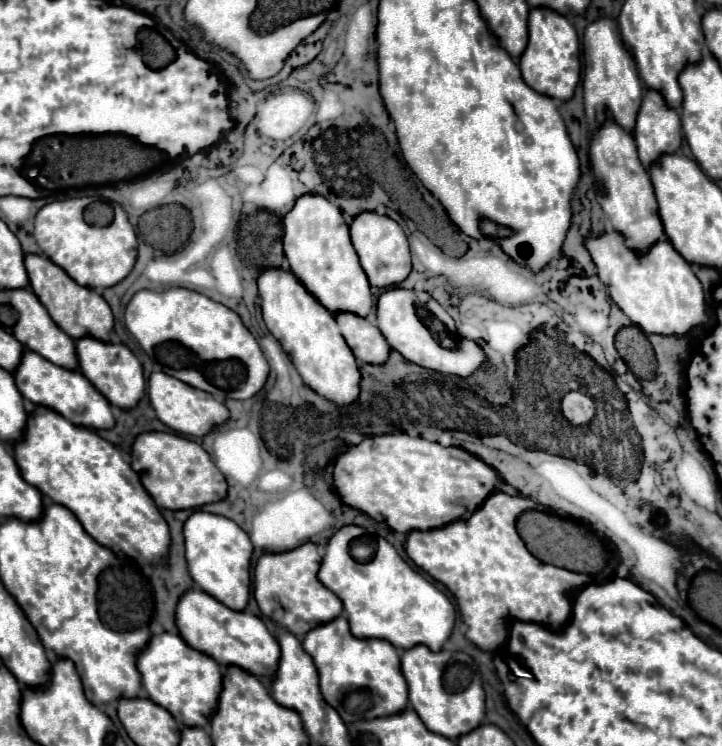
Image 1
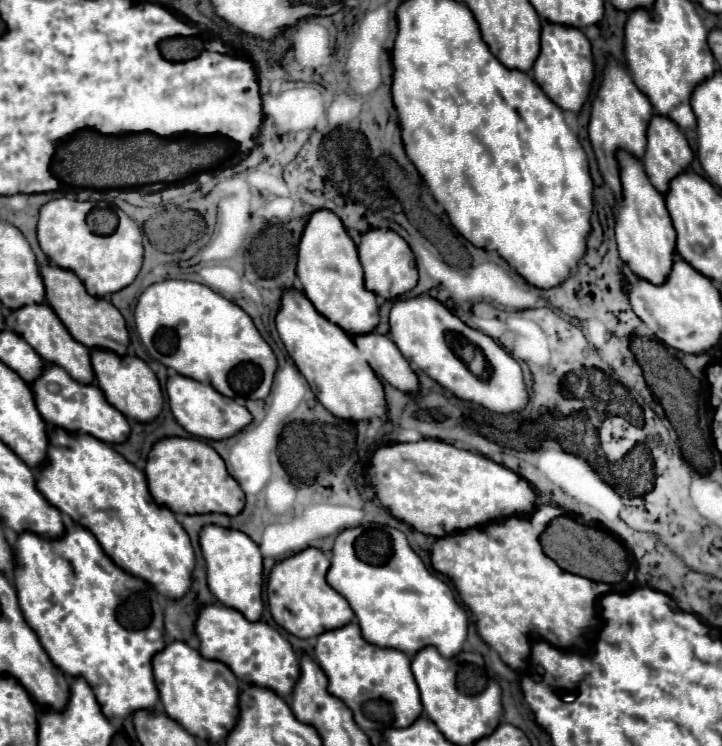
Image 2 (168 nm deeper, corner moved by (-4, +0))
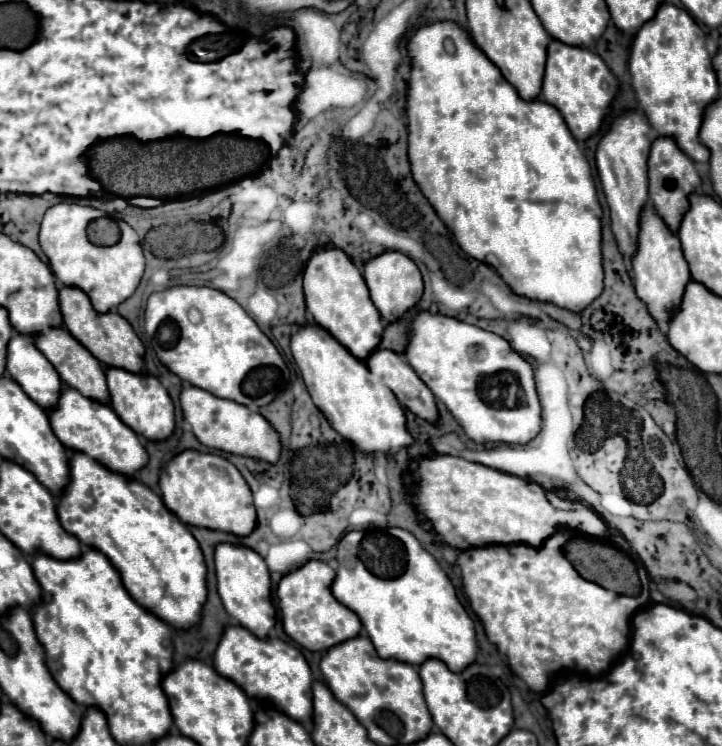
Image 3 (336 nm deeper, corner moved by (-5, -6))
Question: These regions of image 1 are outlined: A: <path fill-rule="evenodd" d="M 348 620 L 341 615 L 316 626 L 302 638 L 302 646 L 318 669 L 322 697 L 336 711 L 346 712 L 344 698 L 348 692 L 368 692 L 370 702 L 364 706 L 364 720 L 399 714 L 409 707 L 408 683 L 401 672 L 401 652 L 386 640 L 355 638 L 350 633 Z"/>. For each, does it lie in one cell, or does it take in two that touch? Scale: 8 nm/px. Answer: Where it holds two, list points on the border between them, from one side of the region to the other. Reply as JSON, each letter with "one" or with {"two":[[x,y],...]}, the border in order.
{"A":"one"}

